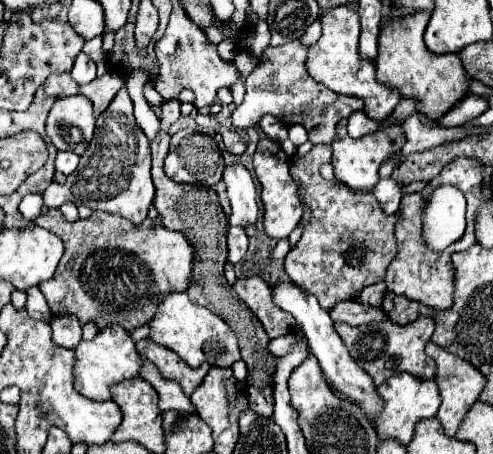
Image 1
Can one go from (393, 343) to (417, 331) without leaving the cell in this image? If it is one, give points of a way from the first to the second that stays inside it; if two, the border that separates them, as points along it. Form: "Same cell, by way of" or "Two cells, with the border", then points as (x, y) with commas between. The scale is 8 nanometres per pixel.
Same cell, by way of (405, 340)

